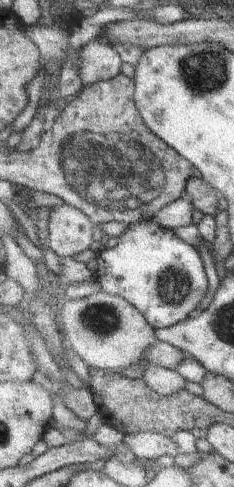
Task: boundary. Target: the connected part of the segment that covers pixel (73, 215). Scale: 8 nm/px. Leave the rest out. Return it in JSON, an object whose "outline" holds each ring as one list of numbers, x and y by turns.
{"outline":[[63,203,49,210,48,242,59,257,74,257,96,248,94,222,82,210]]}

